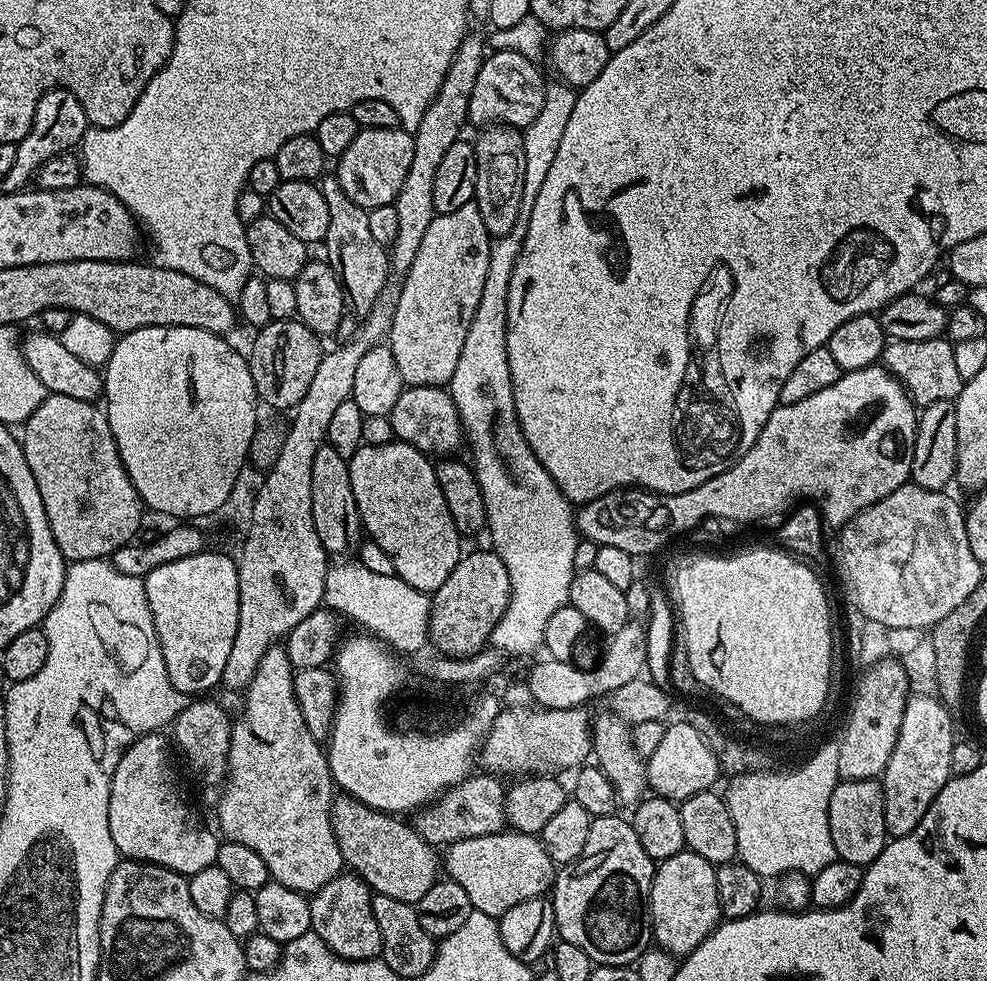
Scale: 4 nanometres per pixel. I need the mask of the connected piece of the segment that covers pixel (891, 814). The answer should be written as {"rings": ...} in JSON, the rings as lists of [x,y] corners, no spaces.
{"rings":[[[909,695],[906,714],[902,714],[902,726],[898,730],[898,742],[894,742],[894,754],[882,777],[884,785],[884,821],[889,837],[910,834],[922,814],[930,810],[934,798],[953,777],[950,770],[950,750],[954,743],[949,709],[935,695]]]}

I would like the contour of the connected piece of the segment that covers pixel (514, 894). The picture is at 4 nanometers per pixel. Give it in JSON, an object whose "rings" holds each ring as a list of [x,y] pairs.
{"rings":[[[515,830],[491,832],[447,845],[442,852],[442,868],[447,879],[456,880],[466,890],[473,909],[492,918],[500,917],[510,906],[518,906],[518,902],[543,897],[554,883],[554,865],[543,843],[536,836]]]}

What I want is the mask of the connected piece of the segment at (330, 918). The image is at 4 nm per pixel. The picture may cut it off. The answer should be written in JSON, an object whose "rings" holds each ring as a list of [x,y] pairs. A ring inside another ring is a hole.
{"rings":[[[341,874],[336,876],[326,886],[311,893],[310,922],[312,931],[330,946],[332,952],[337,952],[347,960],[374,960],[382,950],[382,934],[378,930],[378,922],[372,913],[373,891],[361,876]]]}

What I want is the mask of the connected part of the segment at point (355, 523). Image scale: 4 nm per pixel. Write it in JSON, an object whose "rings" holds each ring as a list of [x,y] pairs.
{"rings":[[[326,442],[321,444],[318,454],[314,454],[310,502],[314,506],[314,530],[318,530],[318,538],[329,557],[344,558],[347,552],[355,553],[362,539],[362,525],[354,502],[354,486],[350,486],[348,460]]]}

